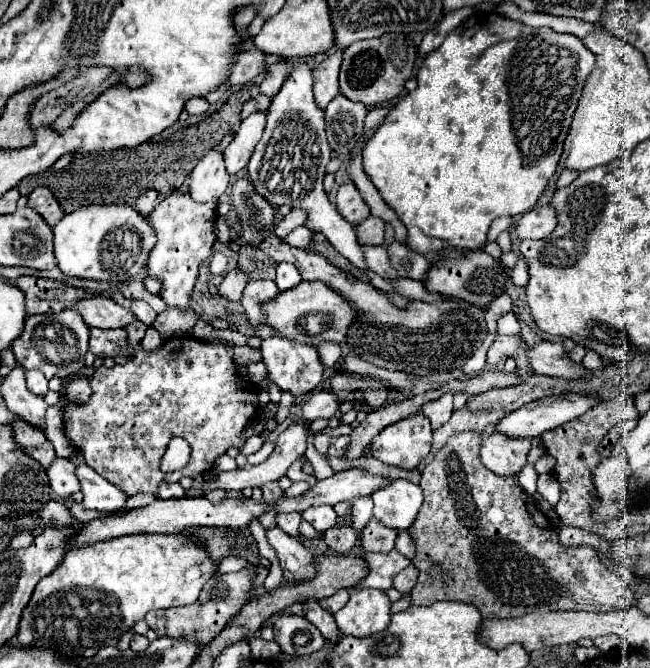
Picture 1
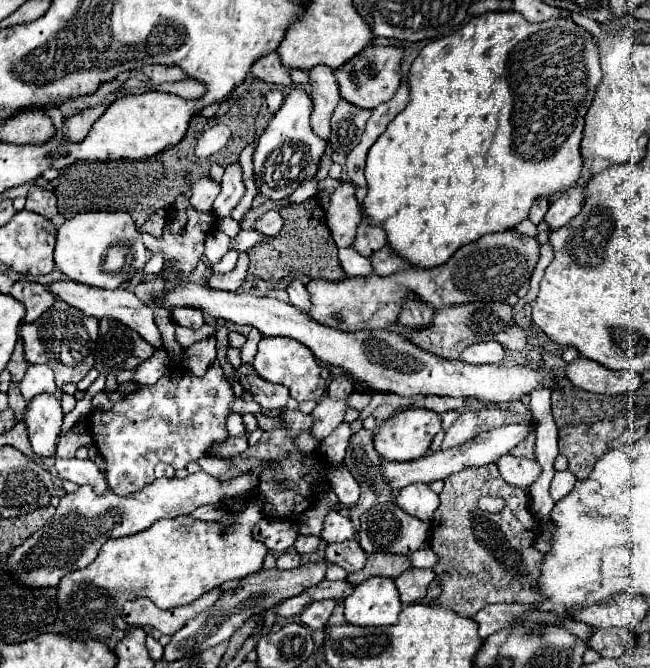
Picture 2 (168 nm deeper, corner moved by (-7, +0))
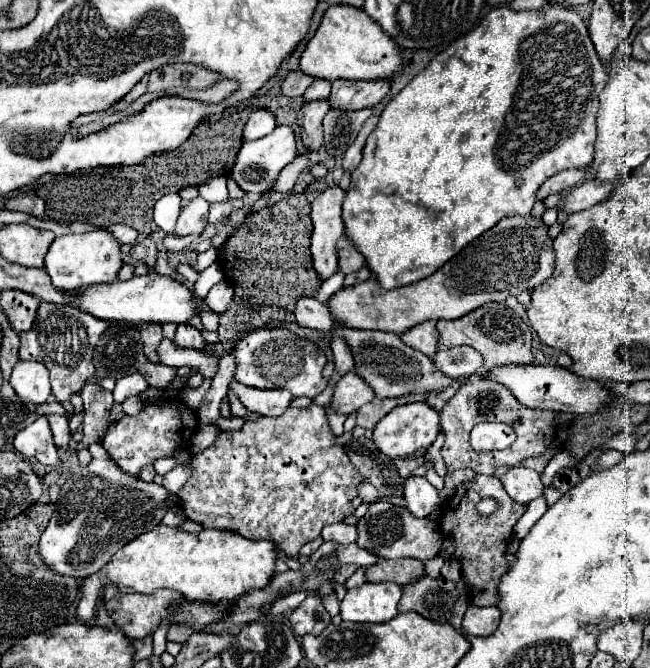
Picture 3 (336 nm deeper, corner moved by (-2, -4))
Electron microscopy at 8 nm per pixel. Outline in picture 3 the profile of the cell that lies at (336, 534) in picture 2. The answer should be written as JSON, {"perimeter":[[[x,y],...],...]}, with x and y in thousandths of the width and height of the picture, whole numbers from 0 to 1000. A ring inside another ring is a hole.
{"perimeter":[[[512,783],[512,786],[500,786],[494,804],[500,810],[515,810],[515,813],[543,813],[549,807],[549,789],[546,786],[534,786],[534,783]]]}

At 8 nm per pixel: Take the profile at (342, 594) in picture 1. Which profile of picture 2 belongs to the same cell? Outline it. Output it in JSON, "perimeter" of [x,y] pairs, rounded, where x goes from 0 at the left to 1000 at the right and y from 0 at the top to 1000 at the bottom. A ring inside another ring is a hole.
{"perimeter":[[[498,897],[498,900],[480,900],[465,918],[462,930],[465,936],[477,942],[498,942],[505,933],[505,924],[511,921],[511,912],[517,909],[514,897]]]}

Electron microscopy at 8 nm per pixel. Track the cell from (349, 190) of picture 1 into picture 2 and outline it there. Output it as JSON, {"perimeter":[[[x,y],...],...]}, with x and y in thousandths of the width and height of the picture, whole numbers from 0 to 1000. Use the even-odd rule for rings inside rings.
{"perimeter":[[[523,274],[523,280],[508,292],[502,328],[505,328],[514,367],[520,373],[542,367],[548,340],[557,331],[557,319],[545,289],[548,289],[548,280],[542,274]]]}

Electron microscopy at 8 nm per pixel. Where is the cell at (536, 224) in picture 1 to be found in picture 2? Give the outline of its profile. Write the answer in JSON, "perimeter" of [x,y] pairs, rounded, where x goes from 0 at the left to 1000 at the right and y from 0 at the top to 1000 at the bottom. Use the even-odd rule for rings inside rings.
{"perimeter":[[[877,280],[874,286],[862,289],[855,295],[855,301],[846,304],[846,313],[843,313],[837,331],[843,331],[846,343],[862,343],[865,337],[871,337],[880,325],[886,325],[892,319],[898,301],[902,301],[902,283]]]}

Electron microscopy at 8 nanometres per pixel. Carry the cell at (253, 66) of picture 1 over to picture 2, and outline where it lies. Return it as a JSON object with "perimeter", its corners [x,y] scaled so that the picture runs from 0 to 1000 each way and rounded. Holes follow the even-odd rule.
{"perimeter":[[[415,79],[409,85],[403,85],[400,91],[394,91],[394,97],[388,100],[388,109],[403,118],[403,121],[412,121],[412,124],[425,124],[425,127],[449,127],[449,118],[446,118],[446,103],[440,103],[434,94],[431,94],[431,85],[428,79]]]}

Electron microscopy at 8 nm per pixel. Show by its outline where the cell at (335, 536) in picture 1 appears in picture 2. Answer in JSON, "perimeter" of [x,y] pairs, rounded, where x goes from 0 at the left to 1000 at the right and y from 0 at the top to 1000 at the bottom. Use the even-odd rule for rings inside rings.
{"perimeter":[[[535,807],[529,813],[511,813],[502,819],[502,831],[511,843],[523,846],[532,858],[554,855],[563,846],[563,828],[551,807]]]}

